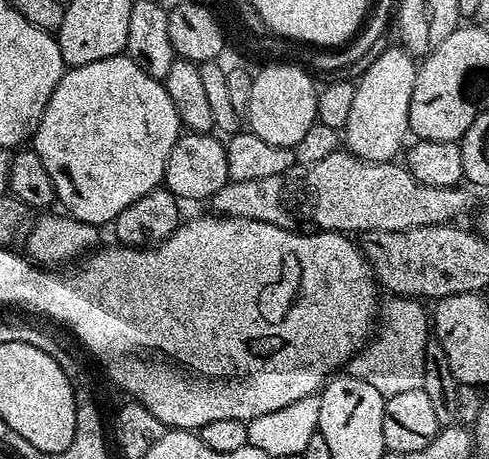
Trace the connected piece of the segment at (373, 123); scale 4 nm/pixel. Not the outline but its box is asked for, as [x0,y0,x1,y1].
[341,47,417,161]

